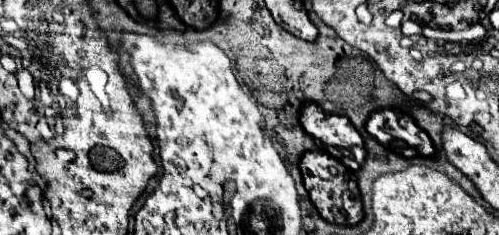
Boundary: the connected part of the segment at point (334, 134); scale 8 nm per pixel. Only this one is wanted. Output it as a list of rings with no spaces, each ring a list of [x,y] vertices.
[[[315,103],[301,107],[301,125],[315,139],[317,147],[341,147],[341,153],[329,153],[351,171],[359,171],[367,155],[361,133],[347,117],[327,115]]]

